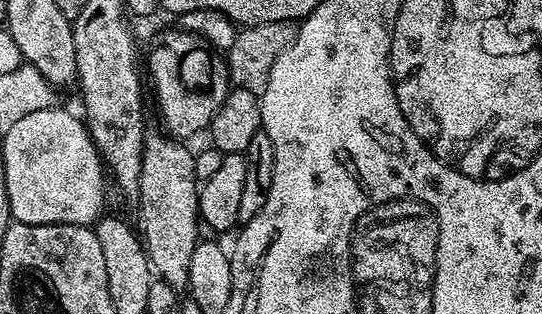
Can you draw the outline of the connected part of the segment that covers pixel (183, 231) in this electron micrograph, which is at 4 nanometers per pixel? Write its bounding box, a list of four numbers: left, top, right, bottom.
[139,131,199,294]

